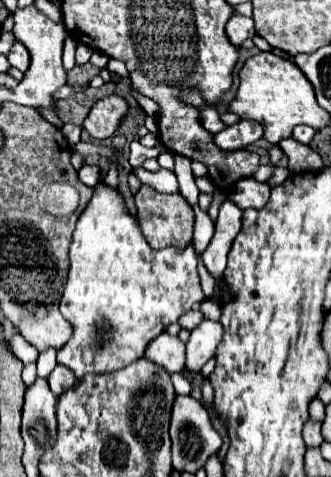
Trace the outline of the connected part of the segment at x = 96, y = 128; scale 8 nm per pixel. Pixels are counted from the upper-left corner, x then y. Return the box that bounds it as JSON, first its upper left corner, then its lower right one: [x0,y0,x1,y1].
[83,95,129,139]

